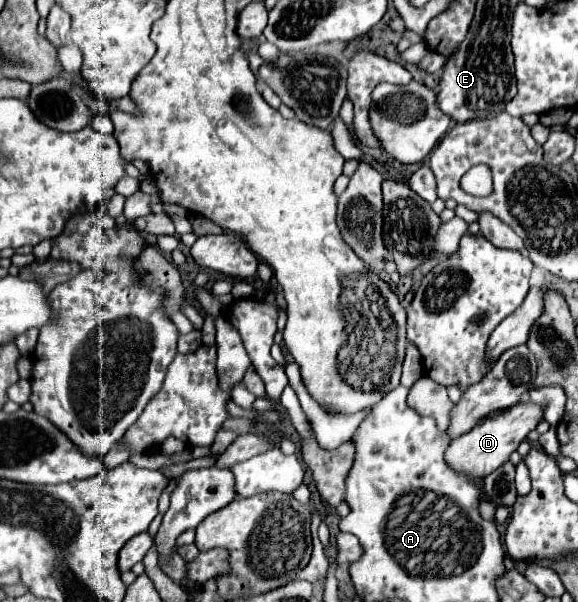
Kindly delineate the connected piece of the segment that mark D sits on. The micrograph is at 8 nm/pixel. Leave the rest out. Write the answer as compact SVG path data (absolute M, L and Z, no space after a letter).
M533 401L517 403L515 407L509 407L505 411L491 413L487 419L479 421L469 433L457 437L449 449L445 451L445 459L449 465L453 465L455 471L467 475L469 479L483 479L497 467L501 467L505 461L509 461L509 455L517 451L519 443L527 439L529 431L535 431L537 425L543 421L545 407Z

